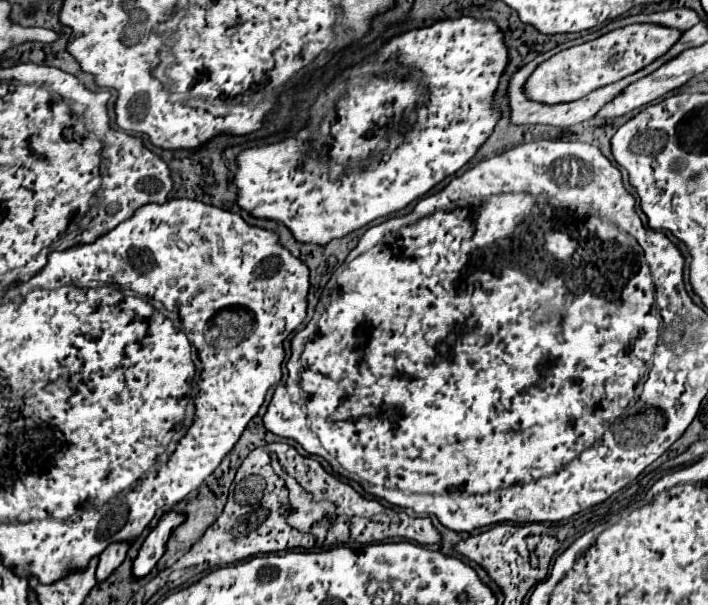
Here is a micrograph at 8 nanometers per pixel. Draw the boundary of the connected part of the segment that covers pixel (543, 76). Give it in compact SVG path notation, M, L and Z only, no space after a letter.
M629 24L617 30L611 30L591 42L567 48L549 60L545 60L533 76L527 80L527 96L537 102L571 102L583 98L585 94L613 84L629 74L635 74L661 58L679 38L681 30L661 26L661 24Z

